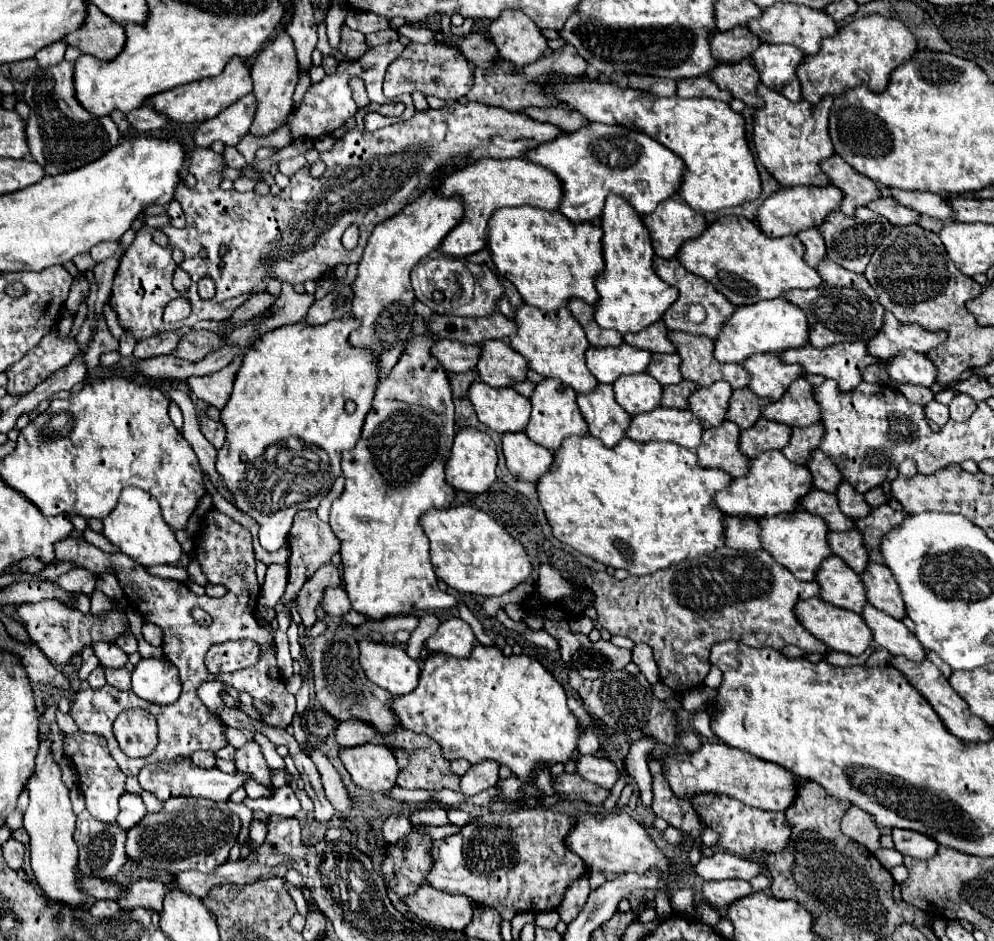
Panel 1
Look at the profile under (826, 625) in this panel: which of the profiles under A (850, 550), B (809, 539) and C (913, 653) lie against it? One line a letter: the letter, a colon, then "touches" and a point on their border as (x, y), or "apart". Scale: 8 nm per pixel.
A: apart
B: apart
C: touches (868, 628)

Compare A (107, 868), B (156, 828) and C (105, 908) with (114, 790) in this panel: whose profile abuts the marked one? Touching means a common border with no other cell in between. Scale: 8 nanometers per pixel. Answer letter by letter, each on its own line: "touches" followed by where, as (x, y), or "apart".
A: touches (97, 819)
B: apart
C: apart

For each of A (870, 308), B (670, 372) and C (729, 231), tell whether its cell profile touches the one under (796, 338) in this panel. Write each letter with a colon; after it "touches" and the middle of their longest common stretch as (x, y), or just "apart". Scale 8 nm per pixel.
A: touches (803, 314)
B: apart
C: touches (758, 301)

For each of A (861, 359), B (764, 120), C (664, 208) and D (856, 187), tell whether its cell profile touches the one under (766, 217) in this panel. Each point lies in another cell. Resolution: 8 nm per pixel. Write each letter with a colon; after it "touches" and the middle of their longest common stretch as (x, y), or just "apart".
A: apart
B: touches (805, 185)
C: apart
D: touches (840, 191)

